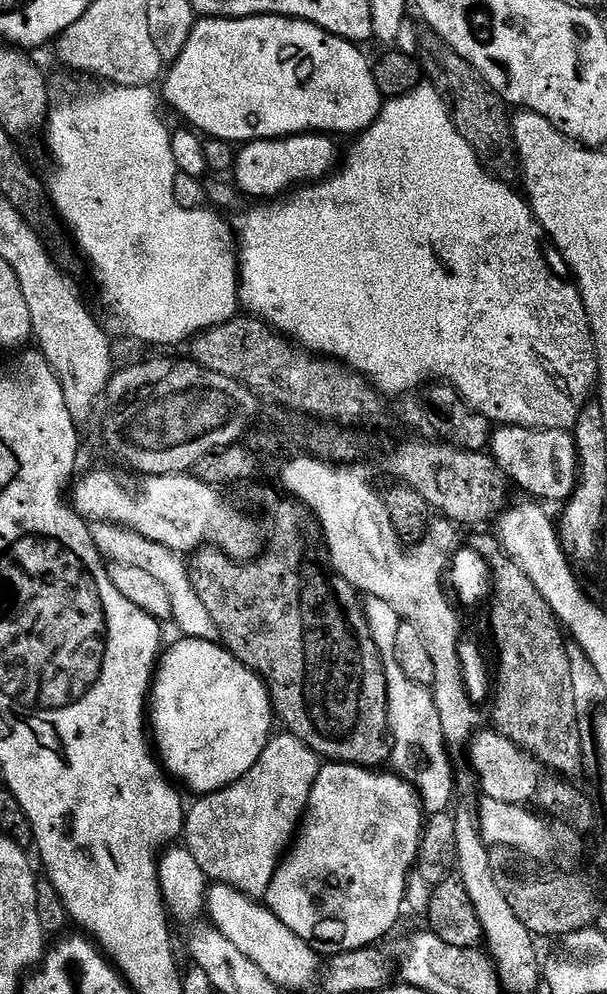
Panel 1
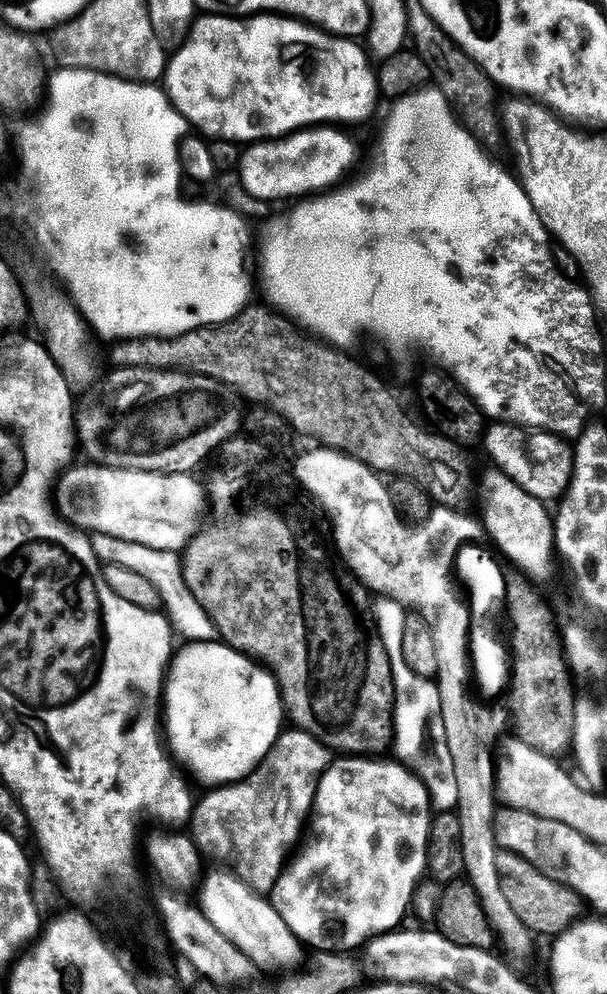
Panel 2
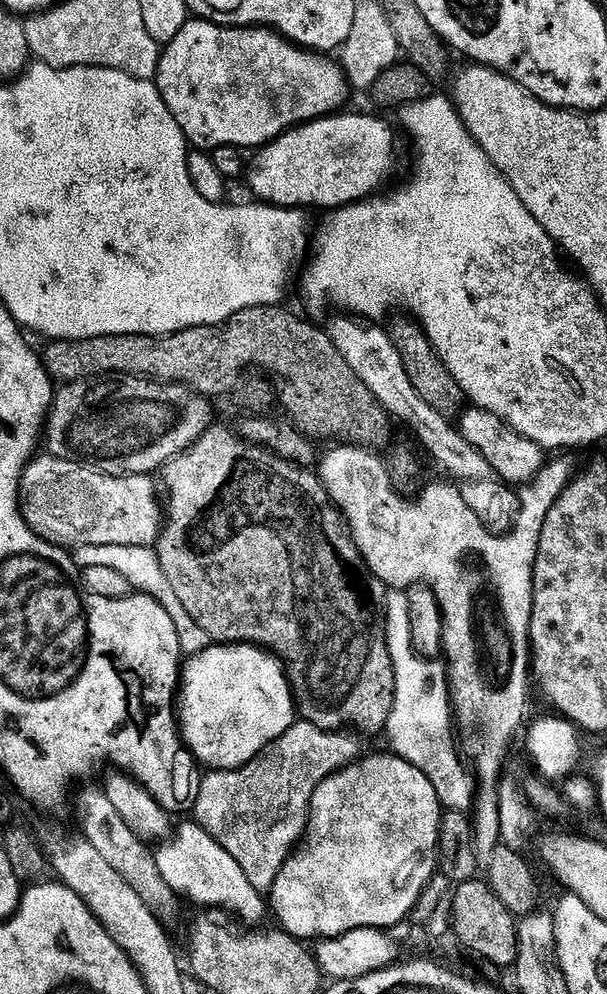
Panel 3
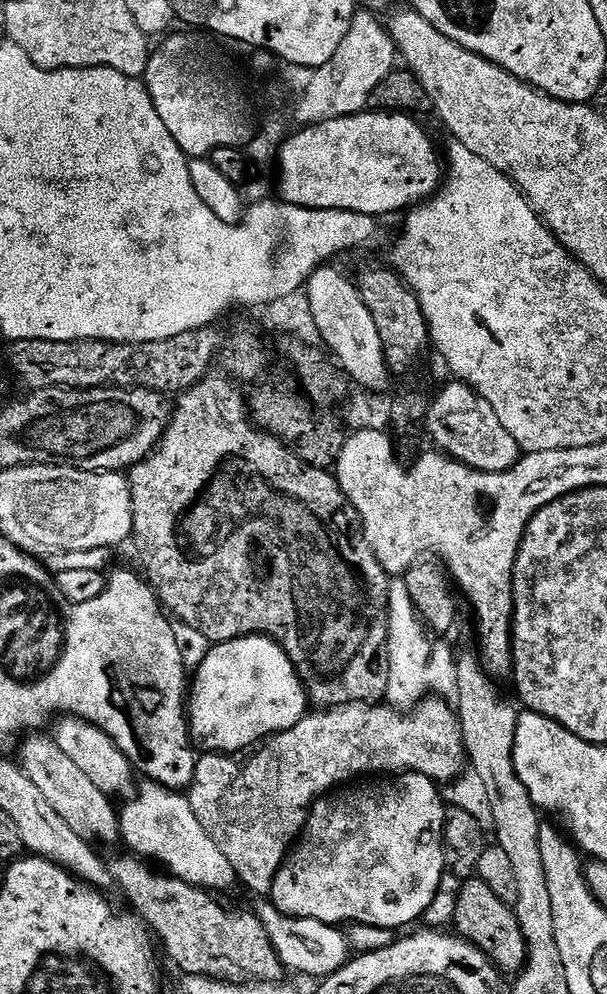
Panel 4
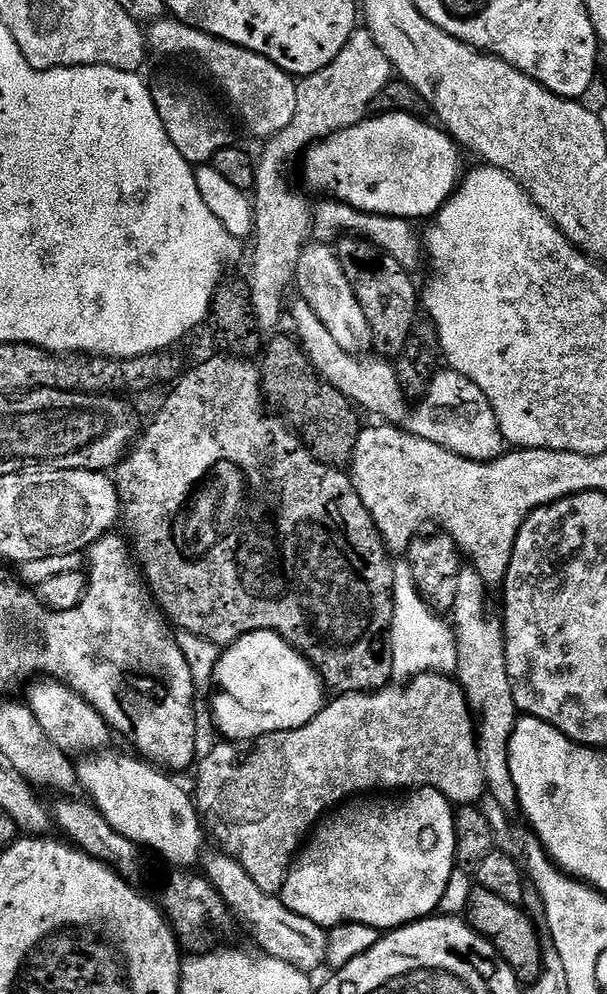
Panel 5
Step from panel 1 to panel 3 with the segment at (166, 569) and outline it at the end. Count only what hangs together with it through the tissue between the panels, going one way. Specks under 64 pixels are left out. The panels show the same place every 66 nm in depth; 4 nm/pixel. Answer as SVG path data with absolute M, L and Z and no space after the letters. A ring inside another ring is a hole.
M86 546L85 548L75 549L74 564L77 564L77 569L80 570L90 566L107 566L110 570L118 570L118 574L122 574L122 578L126 578L133 589L139 590L145 596L152 596L156 599L166 610L166 614L170 614L170 618L178 630L178 646L185 657L194 657L199 652L205 652L210 646L206 630L202 630L202 626L198 626L198 622L194 622L194 618L190 618L186 606L182 606L182 602L174 594L174 588L170 586L155 551L151 547Z

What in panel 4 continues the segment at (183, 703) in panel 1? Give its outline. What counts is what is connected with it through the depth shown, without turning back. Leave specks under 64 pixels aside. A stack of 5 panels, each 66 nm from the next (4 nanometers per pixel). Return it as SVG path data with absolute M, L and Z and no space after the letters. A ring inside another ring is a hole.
M243 636L237 640L228 640L224 644L209 647L206 658L200 663L199 668L195 669L194 679L190 684L190 699L186 704L191 734L206 734L206 750L212 754L243 753L240 752L243 748L249 747L248 749L251 749L253 746L259 745L265 738L275 736L277 732L284 732L288 728L294 727L295 724L306 715L309 708L310 701L308 699L308 693L304 691L304 684L301 682L300 676L294 670L290 658L276 645L276 642L268 636Z

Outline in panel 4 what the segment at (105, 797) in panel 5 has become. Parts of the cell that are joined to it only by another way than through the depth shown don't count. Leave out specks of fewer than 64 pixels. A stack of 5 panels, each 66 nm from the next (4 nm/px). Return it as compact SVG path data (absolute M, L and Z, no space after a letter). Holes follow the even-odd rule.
M144 782L141 788L139 785L134 798L125 804L128 805L121 807L118 812L120 834L123 843L128 843L133 848L129 849L137 857L147 858L157 865L165 864L168 867L165 869L176 879L185 880L199 888L207 888L217 894L227 893L232 890L228 888L237 887L234 866L230 866L226 854L218 850L210 834L202 830L202 822L194 818L194 810L187 795L171 792L160 784Z

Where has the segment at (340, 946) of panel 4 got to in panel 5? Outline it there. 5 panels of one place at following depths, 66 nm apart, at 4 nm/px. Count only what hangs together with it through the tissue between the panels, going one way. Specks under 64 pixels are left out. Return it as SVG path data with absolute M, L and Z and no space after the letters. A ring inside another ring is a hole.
M227 854L212 856L208 860L206 875L208 881L215 886L218 894L226 902L229 913L237 916L252 931L254 939L260 943L259 951L265 956L273 956L298 970L312 974L315 968L324 968L327 961L329 933L320 925L310 922L310 918L302 918L302 914L294 914L280 901L279 896L266 894L246 870L242 870L234 857Z

